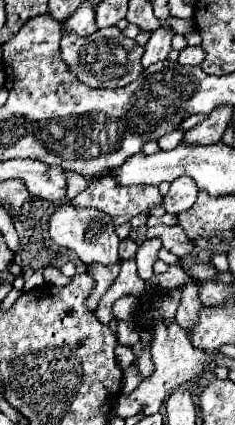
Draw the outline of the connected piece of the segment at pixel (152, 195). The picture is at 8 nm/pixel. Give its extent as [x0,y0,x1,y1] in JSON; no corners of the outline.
[71,175,163,225]

